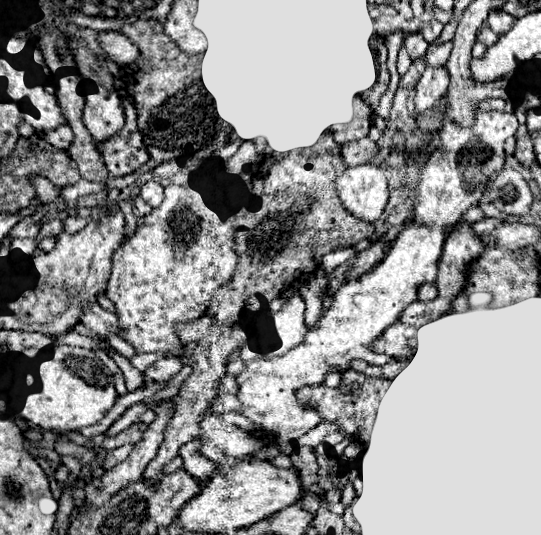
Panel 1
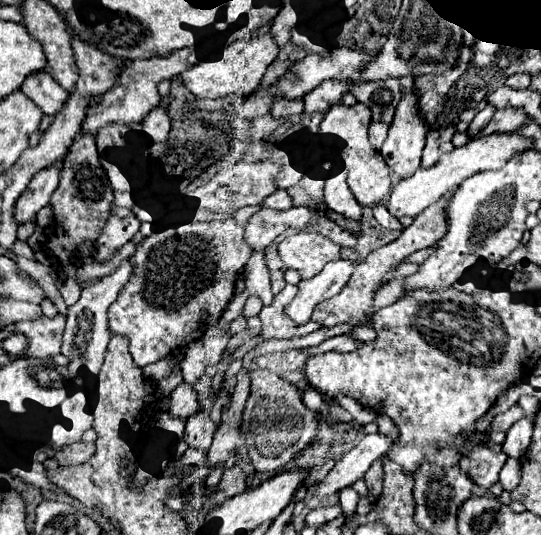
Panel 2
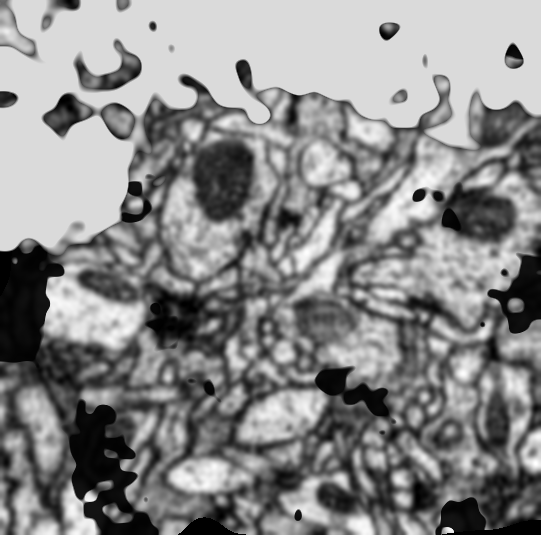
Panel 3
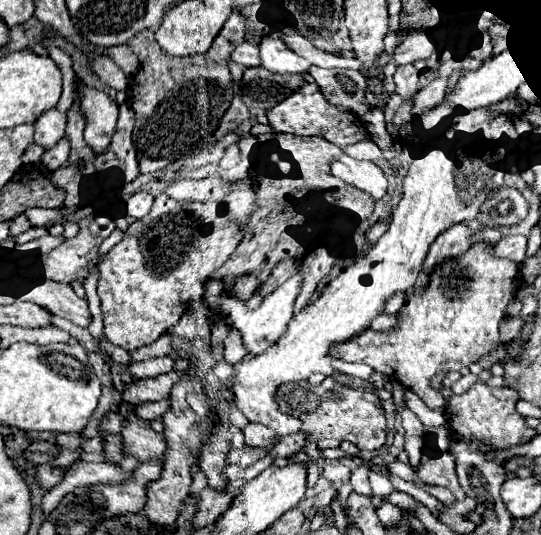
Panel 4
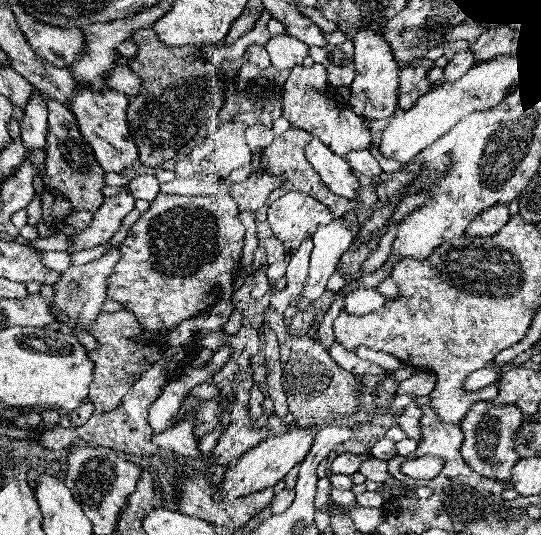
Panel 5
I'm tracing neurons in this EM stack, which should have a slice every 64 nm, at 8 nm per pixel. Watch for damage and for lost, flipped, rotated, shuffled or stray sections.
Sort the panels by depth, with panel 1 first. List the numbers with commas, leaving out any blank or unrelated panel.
1, 4, 3, 5, 2

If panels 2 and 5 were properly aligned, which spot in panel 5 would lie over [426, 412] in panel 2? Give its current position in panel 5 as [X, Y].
[463, 353]

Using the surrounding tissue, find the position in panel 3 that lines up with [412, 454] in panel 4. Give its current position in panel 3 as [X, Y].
[436, 397]

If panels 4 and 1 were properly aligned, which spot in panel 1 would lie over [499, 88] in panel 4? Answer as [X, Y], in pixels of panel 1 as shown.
[497, 71]

